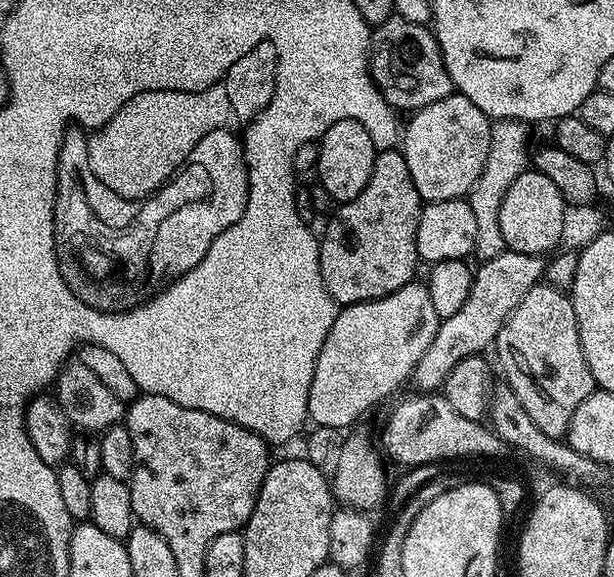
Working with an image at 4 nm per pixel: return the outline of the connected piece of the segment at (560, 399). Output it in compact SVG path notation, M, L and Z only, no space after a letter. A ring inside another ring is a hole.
M551 284L530 288L530 292L522 296L522 304L518 304L506 324L502 324L494 343L495 350L508 377L505 378L507 385L518 396L522 408L526 408L526 416L530 416L546 436L563 439L574 412L578 412L578 404L597 389L586 356L582 356L571 297L561 287Z

